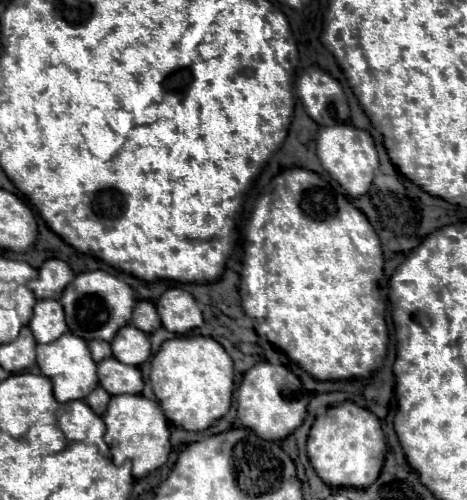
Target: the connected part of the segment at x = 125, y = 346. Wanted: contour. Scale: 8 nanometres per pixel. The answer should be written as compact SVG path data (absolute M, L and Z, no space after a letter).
M126 324L124 328L120 328L120 332L114 336L110 344L112 344L114 358L120 360L122 364L138 366L150 358L148 334L138 330L132 324Z

